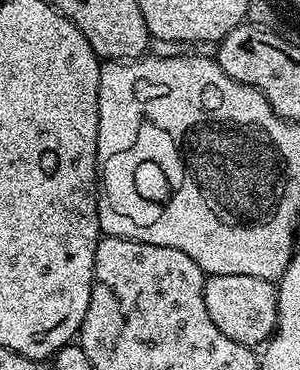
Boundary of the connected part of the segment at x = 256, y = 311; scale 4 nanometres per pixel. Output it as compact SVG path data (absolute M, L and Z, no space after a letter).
M255 275L206 276L205 302L211 323L215 323L227 339L235 339L240 345L264 346L276 330L277 291L274 282L267 279L255 279Z

